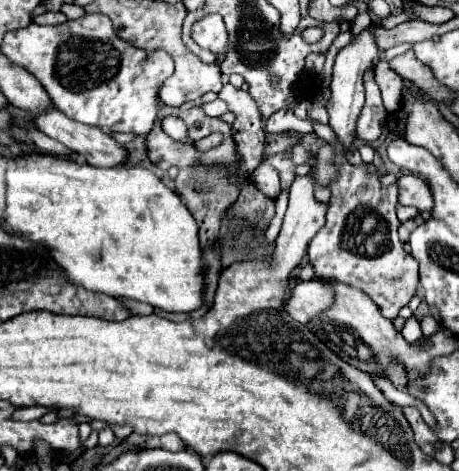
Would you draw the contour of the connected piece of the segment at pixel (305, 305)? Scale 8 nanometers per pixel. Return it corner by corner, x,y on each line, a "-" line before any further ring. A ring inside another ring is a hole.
318,279
298,281
292,295
284,303
284,311
298,323
308,323
318,317
322,309
330,307
332,299
324,299
324,285

